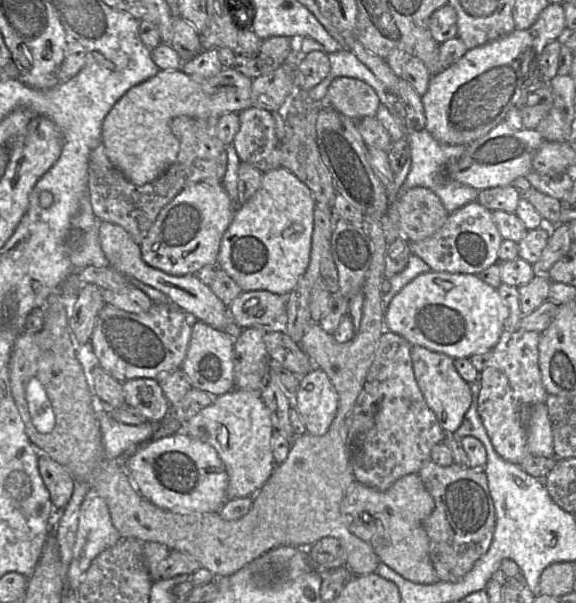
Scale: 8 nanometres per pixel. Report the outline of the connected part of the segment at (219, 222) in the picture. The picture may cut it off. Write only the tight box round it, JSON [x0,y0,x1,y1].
[140,184,237,276]

